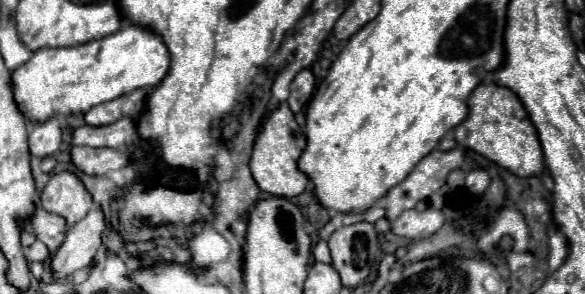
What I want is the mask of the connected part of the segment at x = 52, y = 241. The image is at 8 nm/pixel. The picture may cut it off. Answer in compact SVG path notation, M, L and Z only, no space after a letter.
M36 209L36 213L32 215L32 229L36 231L38 239L54 253L64 241L68 225L64 217L44 211L44 209Z

